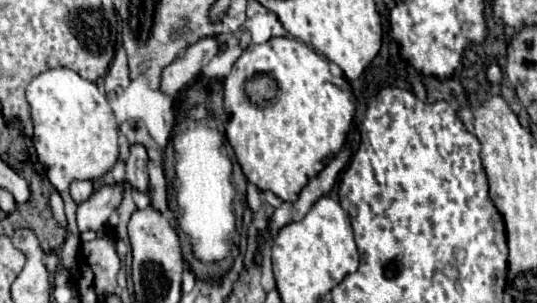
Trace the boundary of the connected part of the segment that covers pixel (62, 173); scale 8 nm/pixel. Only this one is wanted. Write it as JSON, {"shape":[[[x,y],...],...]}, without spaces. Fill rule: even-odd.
{"shape":[[[49,69],[37,75],[27,87],[27,101],[31,105],[37,157],[64,201],[68,235],[60,260],[65,269],[71,269],[78,264],[81,240],[76,224],[77,204],[70,197],[69,185],[75,179],[99,179],[113,169],[119,159],[119,127],[107,97],[95,83],[79,77],[71,69]]]}

